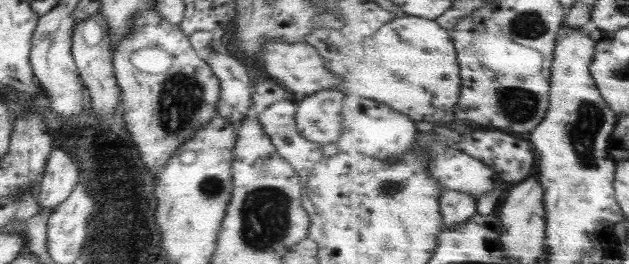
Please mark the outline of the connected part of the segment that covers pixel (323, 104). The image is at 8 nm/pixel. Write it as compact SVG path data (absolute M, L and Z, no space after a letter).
M324 90L324 98L316 98L316 116L310 120L310 126L304 116L302 120L296 116L296 130L316 144L336 142L342 130L343 98L344 94L340 90Z

